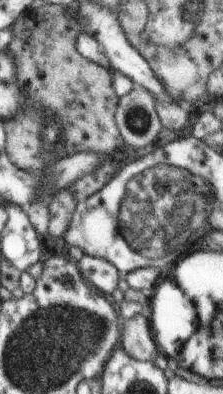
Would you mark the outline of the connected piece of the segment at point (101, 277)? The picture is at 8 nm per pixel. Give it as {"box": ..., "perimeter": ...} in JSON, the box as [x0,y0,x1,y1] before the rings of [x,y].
{"box":[77,255,121,295],"perimeter":[[[84,255],[77,264],[88,284],[94,285],[100,292],[104,292],[104,295],[110,295],[112,290],[117,288],[117,282],[121,275],[110,262],[102,260],[98,256]]]}

